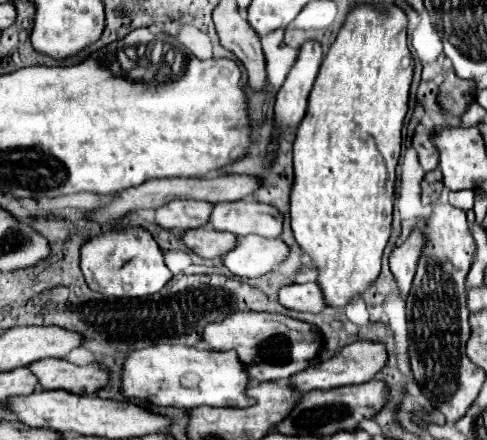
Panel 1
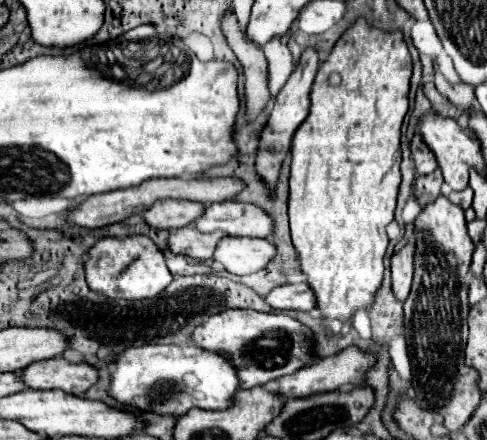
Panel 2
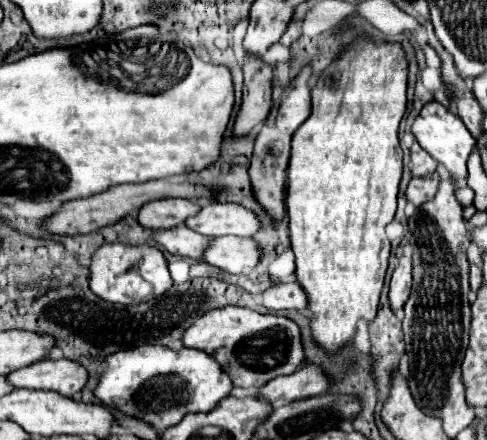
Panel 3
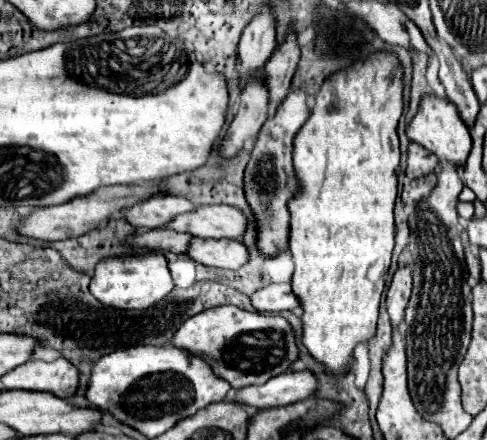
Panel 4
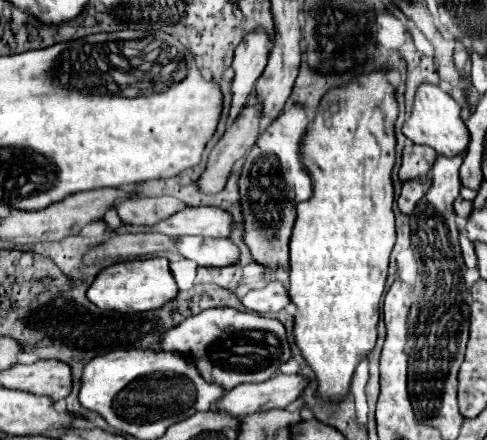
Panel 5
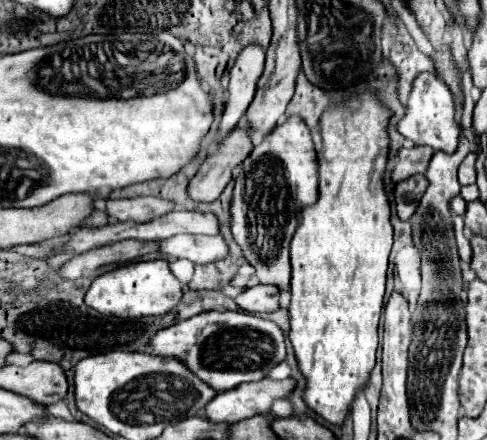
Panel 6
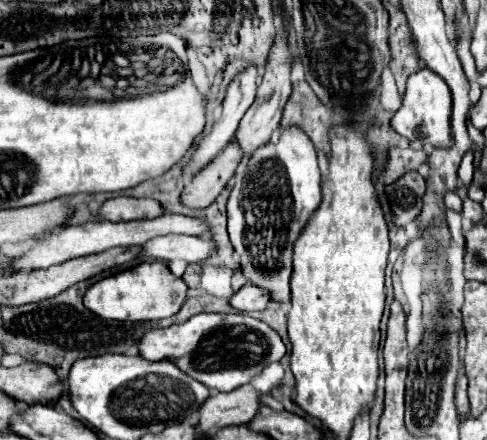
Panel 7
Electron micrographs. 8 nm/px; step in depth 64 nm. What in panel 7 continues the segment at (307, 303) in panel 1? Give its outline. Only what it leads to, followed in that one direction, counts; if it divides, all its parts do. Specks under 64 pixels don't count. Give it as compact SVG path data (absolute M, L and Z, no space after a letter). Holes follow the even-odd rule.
M244 284L228 302L238 312L246 314L246 312L254 312L254 310L264 310L270 304L270 296L266 290L262 290L258 286Z

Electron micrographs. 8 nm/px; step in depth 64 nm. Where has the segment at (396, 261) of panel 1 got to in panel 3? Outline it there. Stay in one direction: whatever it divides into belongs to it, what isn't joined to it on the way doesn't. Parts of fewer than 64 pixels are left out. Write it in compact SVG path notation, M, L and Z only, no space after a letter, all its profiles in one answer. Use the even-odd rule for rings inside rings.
M402 256L398 260L398 266L390 280L388 298L390 298L392 312L402 310L402 306L406 304L406 300L410 296L410 286L412 286L412 260L408 256Z

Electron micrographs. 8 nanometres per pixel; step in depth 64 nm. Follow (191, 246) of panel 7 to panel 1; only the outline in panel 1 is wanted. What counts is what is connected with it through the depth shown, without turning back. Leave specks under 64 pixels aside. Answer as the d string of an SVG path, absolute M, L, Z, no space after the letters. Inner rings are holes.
M244 236L236 242L236 248L228 250L222 256L222 262L234 276L256 278L256 276L262 276L262 274L274 270L286 256L288 256L288 246L280 238L268 240L268 238L262 238L262 236Z

